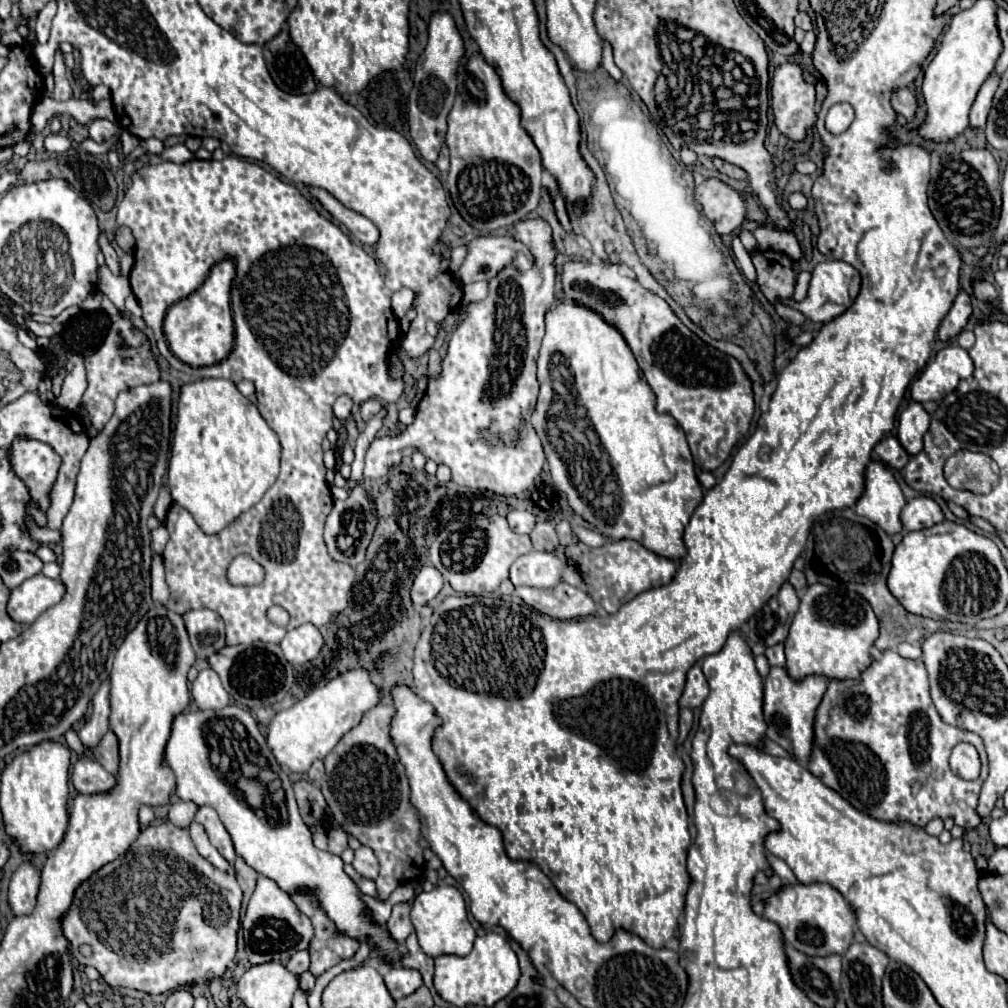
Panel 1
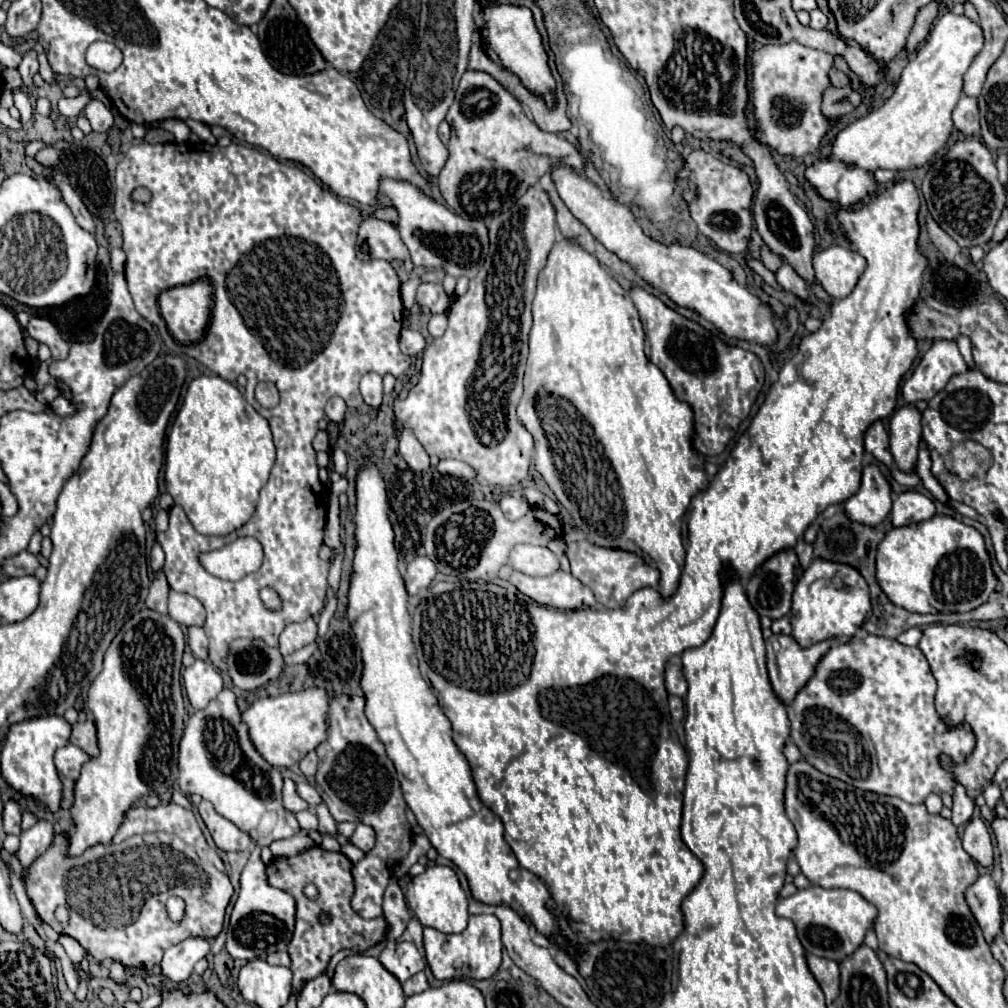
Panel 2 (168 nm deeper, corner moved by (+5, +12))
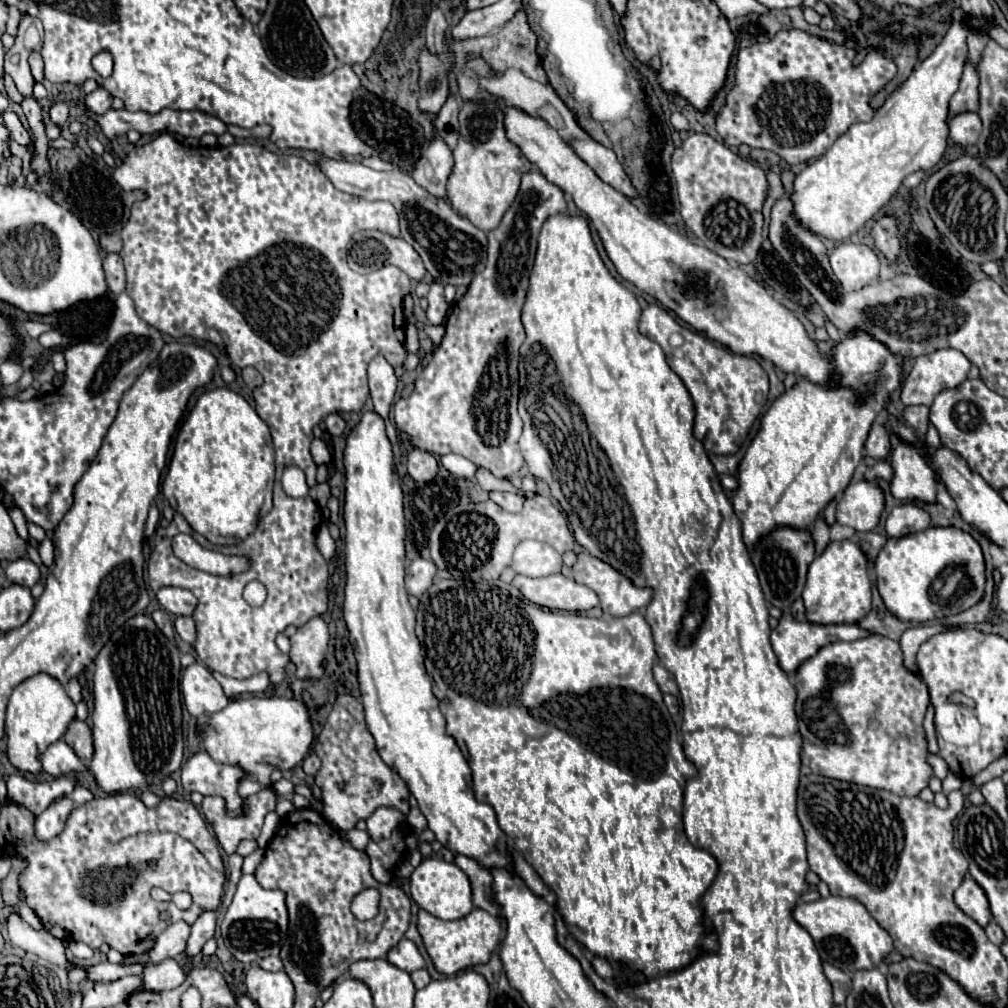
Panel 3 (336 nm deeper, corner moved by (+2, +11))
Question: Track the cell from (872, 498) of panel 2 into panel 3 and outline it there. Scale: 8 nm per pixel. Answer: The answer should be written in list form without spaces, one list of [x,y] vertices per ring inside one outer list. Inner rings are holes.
[[[866,479],[854,481],[838,499],[836,519],[856,531],[872,531],[884,511],[882,489]]]

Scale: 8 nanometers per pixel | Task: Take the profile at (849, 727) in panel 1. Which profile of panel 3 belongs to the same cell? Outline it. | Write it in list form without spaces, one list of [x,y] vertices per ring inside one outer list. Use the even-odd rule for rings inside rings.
[[[870,633],[856,641],[830,643],[800,665],[792,683],[798,691],[796,715],[802,735],[802,765],[810,767],[812,773],[886,789],[900,797],[914,797],[928,787],[934,769],[928,763],[928,739],[922,721],[930,703],[930,693],[924,679],[904,665],[904,655],[896,641]]]

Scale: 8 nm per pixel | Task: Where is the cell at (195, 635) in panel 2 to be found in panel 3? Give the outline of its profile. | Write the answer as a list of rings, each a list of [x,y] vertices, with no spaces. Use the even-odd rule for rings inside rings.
[[[178,617],[178,619],[174,621],[174,627],[176,627],[178,635],[180,635],[186,643],[190,643],[190,645],[196,643],[196,623],[194,623],[192,617]]]

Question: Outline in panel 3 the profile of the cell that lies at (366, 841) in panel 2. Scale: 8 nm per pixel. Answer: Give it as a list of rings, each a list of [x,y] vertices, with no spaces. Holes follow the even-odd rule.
[[[378,809],[374,811],[368,819],[366,819],[366,825],[368,825],[368,835],[374,843],[382,841],[382,839],[388,839],[390,833],[404,821],[402,813],[398,813],[396,809]]]

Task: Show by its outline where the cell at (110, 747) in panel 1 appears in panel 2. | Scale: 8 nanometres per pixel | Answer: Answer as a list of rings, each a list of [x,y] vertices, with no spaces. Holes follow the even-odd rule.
[[[85,720],[85,722],[73,724],[73,732],[71,732],[69,742],[79,746],[81,750],[85,750],[89,756],[97,756],[99,748],[97,748],[97,736],[95,736],[93,720]]]

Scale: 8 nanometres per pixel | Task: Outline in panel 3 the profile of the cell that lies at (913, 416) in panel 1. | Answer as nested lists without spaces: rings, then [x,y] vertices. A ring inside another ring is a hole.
[[[902,441],[890,455],[890,463],[894,467],[894,479],[890,483],[892,495],[896,499],[902,501],[936,501],[936,479],[934,479],[934,471],[928,465],[928,459],[924,457],[922,449]]]

